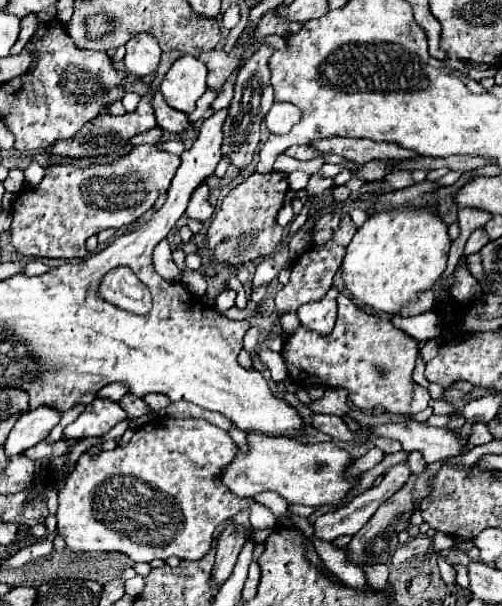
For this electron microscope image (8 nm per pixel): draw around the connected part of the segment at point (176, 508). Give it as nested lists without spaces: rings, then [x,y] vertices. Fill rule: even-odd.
[[[157,418],[137,428],[125,448],[115,448],[111,452],[103,450],[95,458],[83,454],[77,460],[75,472],[67,476],[67,482],[59,492],[57,510],[57,532],[65,538],[71,550],[121,552],[133,562],[151,562],[153,558],[165,560],[169,556],[199,560],[211,550],[213,530],[227,520],[233,520],[233,516],[243,508],[249,508],[251,526],[257,530],[273,528],[277,524],[277,518],[269,508],[257,504],[253,498],[243,500],[221,484],[219,476],[223,468],[227,468],[237,454],[237,446],[225,430],[201,418]]]

